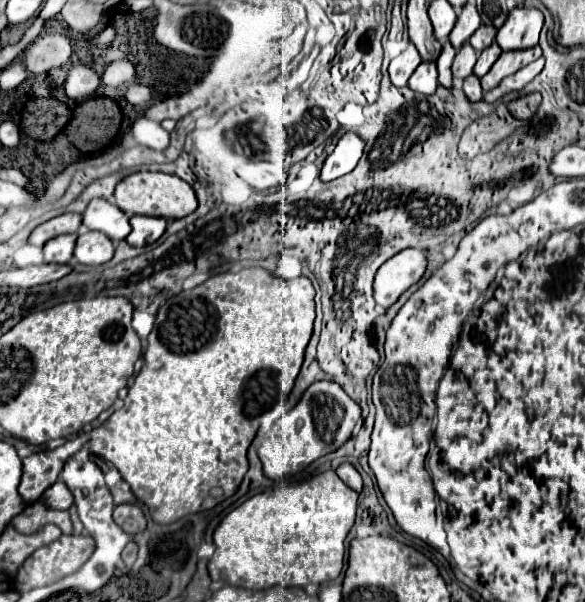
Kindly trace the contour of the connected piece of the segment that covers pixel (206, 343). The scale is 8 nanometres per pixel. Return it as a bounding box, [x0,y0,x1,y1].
[18,267,314,523]

